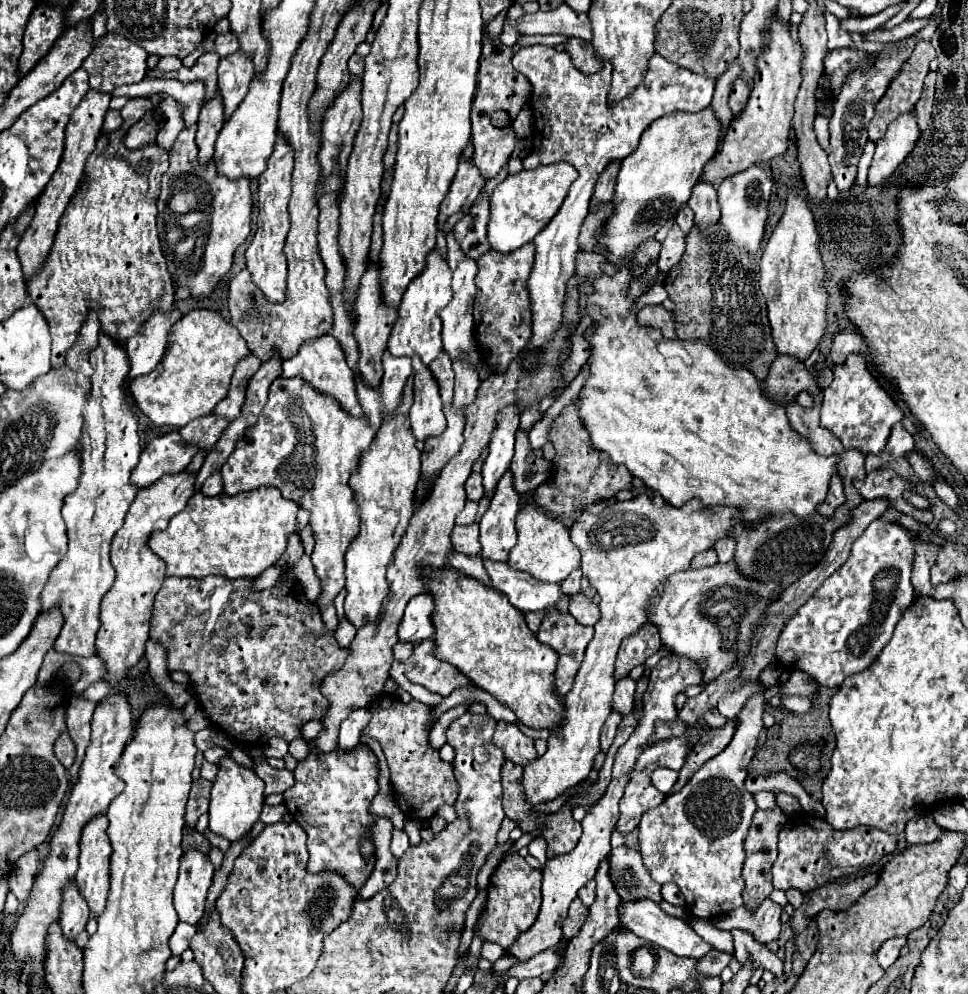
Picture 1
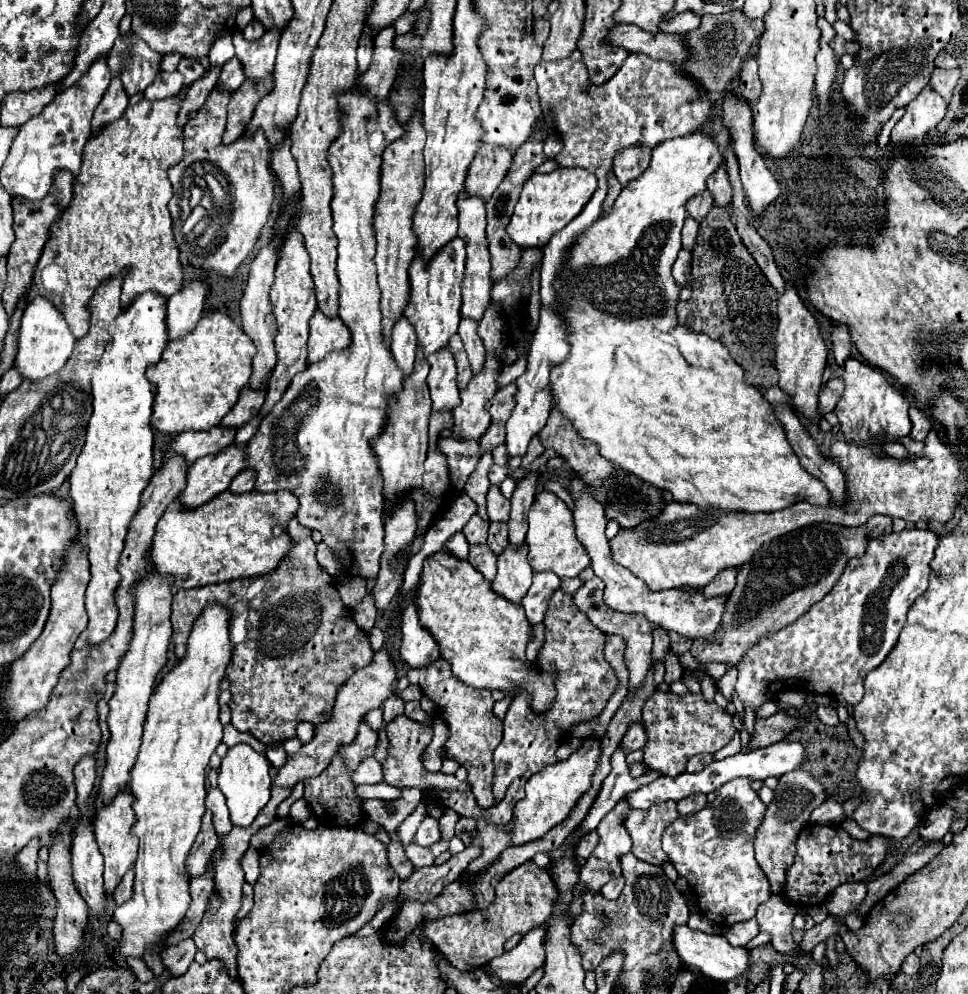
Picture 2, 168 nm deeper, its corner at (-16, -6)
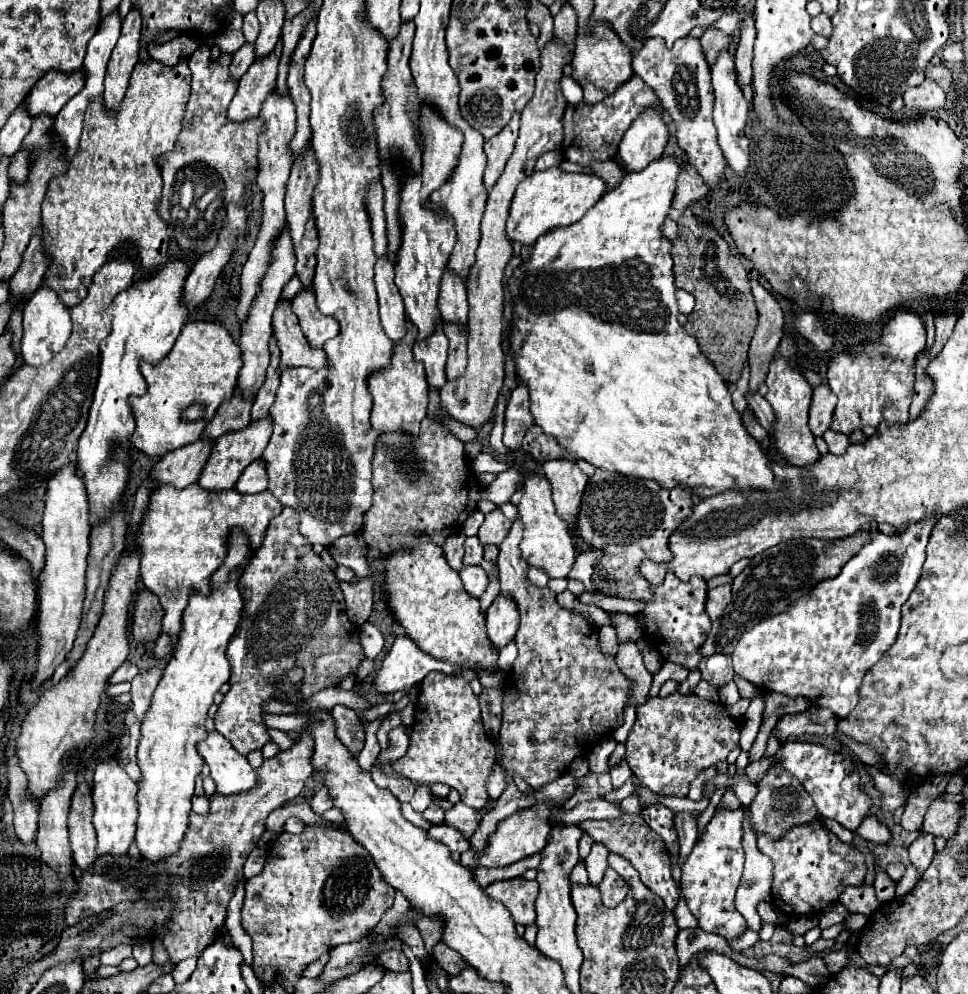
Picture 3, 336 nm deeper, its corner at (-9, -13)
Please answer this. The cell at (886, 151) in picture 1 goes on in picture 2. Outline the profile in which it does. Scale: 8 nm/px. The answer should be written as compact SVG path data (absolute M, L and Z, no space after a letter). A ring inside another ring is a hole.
M924 89L912 103L908 103L906 115L892 129L892 143L926 135L944 119L946 105L948 103L934 89Z

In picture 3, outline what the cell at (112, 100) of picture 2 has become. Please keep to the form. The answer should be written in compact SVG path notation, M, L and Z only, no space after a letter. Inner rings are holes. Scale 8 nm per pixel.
M131 10L123 20L121 36L107 64L105 92L103 92L105 110L115 110L125 98L131 72L139 62L139 38L141 38L141 16L137 14L137 10Z

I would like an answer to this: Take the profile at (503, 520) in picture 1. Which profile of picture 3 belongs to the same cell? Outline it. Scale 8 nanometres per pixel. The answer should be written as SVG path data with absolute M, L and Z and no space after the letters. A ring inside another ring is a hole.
M499 594L493 604L487 610L487 634L493 646L503 648L515 638L515 632L519 628L519 610L517 602L513 598Z

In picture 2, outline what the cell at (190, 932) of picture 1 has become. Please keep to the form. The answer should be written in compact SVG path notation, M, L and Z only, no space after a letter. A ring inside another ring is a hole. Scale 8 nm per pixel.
M186 939L174 947L168 947L164 953L162 953L162 963L166 967L166 971L170 973L170 977L180 977L188 971L190 963L194 961L194 955L196 955L196 945L192 943L192 939Z

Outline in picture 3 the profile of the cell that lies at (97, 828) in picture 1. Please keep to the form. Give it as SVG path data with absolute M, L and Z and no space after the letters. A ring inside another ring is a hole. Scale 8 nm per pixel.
M107 758L95 768L95 784L93 784L93 826L97 830L97 854L123 856L127 854L133 836L135 836L135 820L137 820L137 784L127 776L127 772L117 764L117 760Z

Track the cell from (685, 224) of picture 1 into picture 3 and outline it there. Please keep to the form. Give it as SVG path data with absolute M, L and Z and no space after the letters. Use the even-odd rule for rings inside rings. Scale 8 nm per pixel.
M687 164L687 172L683 172L677 180L677 194L675 194L673 208L677 212L685 212L691 204L703 200L707 192L709 188L705 188L705 184L701 182L701 176L693 170L693 166Z

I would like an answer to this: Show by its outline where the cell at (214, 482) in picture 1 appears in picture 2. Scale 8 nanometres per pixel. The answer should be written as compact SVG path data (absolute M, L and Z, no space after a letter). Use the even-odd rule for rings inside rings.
M244 469L244 471L242 471L240 475L236 475L236 479L232 481L230 491L232 491L232 493L246 493L246 491L252 491L252 489L254 489L254 483L256 483L256 471Z

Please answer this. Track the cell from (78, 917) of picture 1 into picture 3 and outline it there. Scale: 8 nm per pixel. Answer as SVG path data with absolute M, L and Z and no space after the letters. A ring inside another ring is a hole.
M79 782L71 800L71 812L69 812L69 840L71 840L71 852L73 862L77 868L91 870L93 862L97 858L95 854L95 828L91 824L93 816L93 800L91 800L91 788L87 782Z

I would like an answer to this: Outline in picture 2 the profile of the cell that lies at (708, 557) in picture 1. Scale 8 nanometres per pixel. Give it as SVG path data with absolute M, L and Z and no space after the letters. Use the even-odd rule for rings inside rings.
M724 569L724 571L720 571L720 575L716 575L716 579L712 583L708 583L704 587L704 597L706 599L726 597L732 593L734 585L736 585L736 569Z

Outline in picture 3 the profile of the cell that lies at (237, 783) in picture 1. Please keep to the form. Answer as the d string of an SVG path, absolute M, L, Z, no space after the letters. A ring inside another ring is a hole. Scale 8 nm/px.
M209 732L197 748L205 764L211 768L217 794L239 794L257 786L255 768L251 768L247 758L237 754L237 750L219 732Z

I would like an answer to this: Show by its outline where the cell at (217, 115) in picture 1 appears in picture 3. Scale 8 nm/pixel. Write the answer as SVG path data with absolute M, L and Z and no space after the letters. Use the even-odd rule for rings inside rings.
M281 42L269 56L259 58L249 66L245 76L239 80L235 98L231 100L227 110L227 118L231 122L245 122L259 114L265 98L275 90L279 58L281 58Z

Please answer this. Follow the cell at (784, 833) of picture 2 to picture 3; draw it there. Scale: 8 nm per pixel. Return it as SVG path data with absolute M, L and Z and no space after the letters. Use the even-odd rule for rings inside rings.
M773 766L769 774L759 782L759 794L749 806L749 812L751 812L751 830L755 834L769 834L771 838L783 838L785 832L789 832L789 828L803 822L813 822L813 818L819 816L813 798L809 798L801 782L797 782L797 778L793 778L779 766Z

